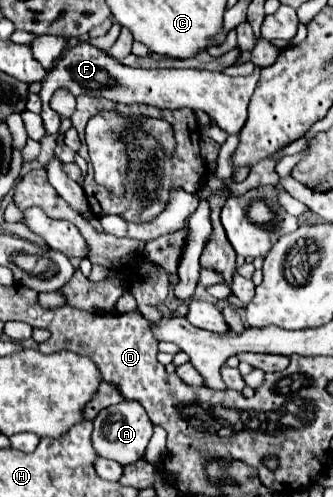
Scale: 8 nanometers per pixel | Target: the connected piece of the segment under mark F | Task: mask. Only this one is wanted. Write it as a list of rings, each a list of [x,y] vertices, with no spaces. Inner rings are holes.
[[[79,40],[75,46],[67,48],[59,60],[59,66],[41,80],[39,98],[43,100],[41,118],[45,124],[47,134],[57,134],[61,126],[61,116],[55,116],[55,110],[51,108],[51,98],[57,90],[65,88],[73,96],[87,94],[87,96],[101,96],[113,102],[125,102],[125,104],[151,104],[157,108],[191,108],[191,110],[205,110],[219,128],[223,128],[227,134],[235,134],[243,128],[247,120],[247,104],[251,100],[251,94],[259,80],[259,66],[255,66],[253,74],[249,76],[223,76],[221,72],[207,72],[207,70],[177,70],[177,68],[161,68],[161,70],[145,70],[145,68],[133,68],[117,62],[117,58],[109,56],[101,48],[89,44],[87,40]]]

